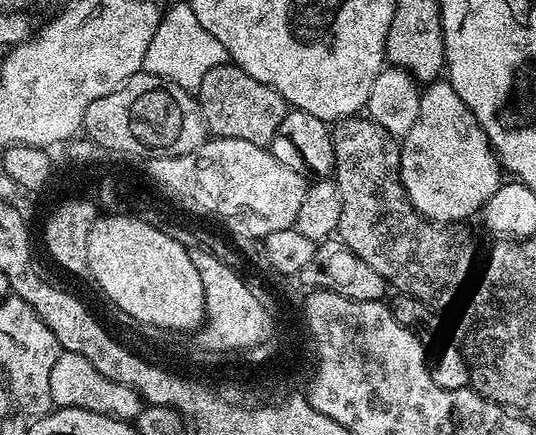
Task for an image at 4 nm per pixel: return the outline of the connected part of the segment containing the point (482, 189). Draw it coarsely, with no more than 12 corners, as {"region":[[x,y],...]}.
{"region":[[448,81],[422,90],[401,184],[454,225],[499,190],[487,133]]}

